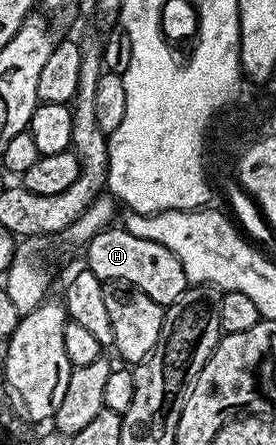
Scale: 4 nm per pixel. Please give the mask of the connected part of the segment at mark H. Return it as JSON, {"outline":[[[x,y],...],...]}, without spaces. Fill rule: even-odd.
{"outline":[[[106,228],[98,232],[83,246],[85,251],[84,265],[102,282],[123,280],[127,284],[135,284],[155,304],[162,308],[169,306],[186,290],[183,264],[179,264],[179,256],[175,252],[163,248],[163,244],[155,244],[155,240],[143,240],[140,236],[131,236],[124,228]]]}

